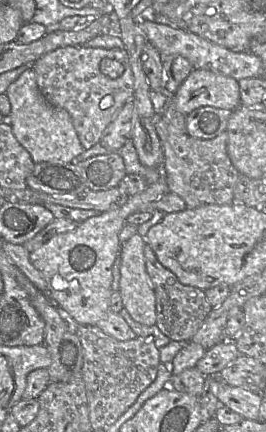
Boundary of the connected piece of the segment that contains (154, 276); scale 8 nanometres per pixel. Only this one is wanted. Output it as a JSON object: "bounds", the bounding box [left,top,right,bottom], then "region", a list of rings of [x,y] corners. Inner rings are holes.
{"bounds":[142,237,213,341],"region":[[[147,237],[142,238],[145,241],[145,266],[155,293],[156,325],[170,340],[191,341],[213,307],[203,290],[182,284],[170,270],[165,268],[157,259]]]}

